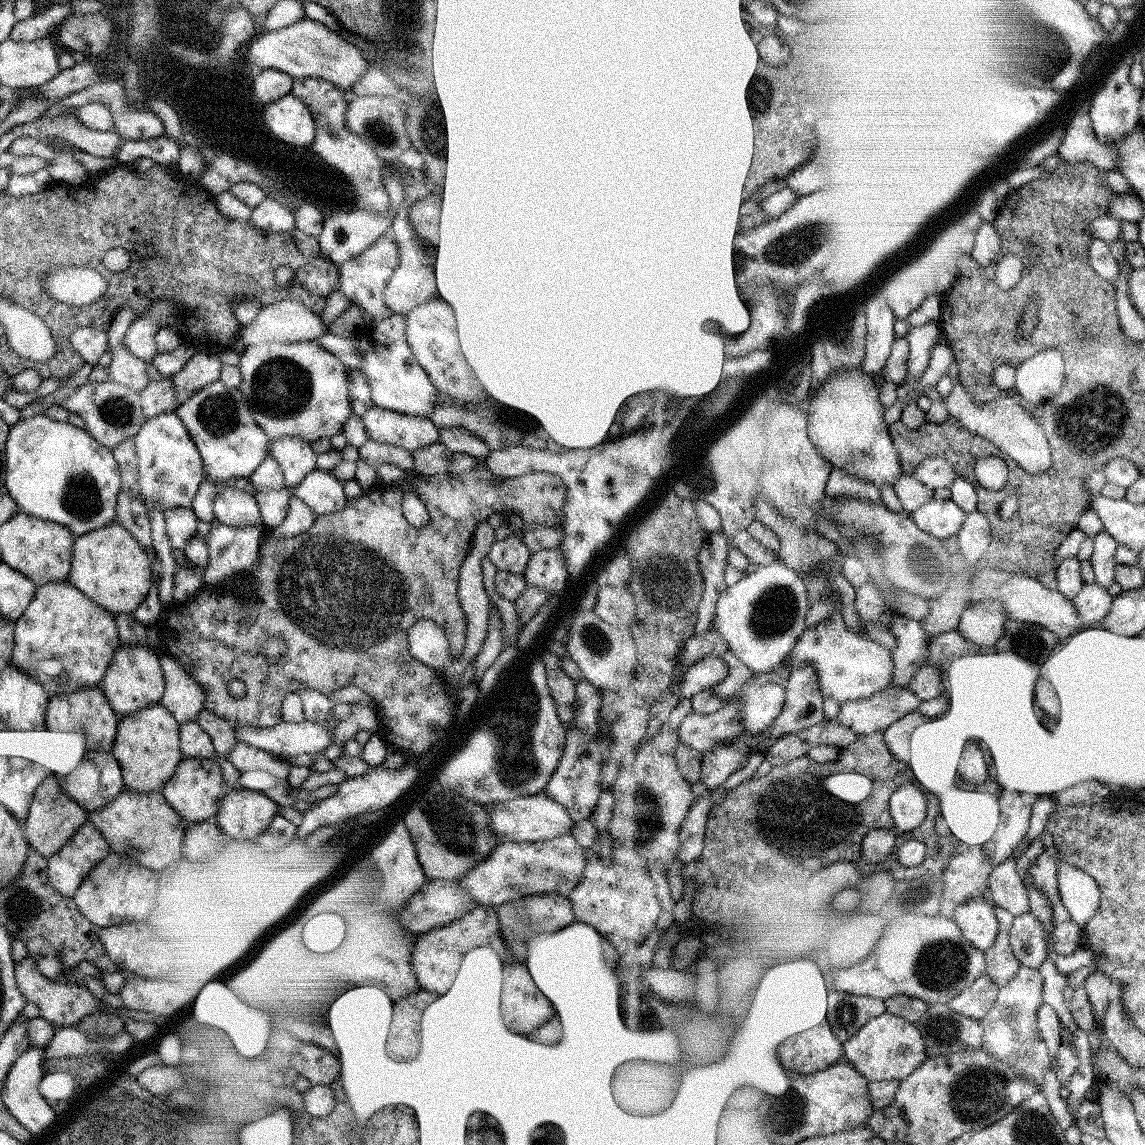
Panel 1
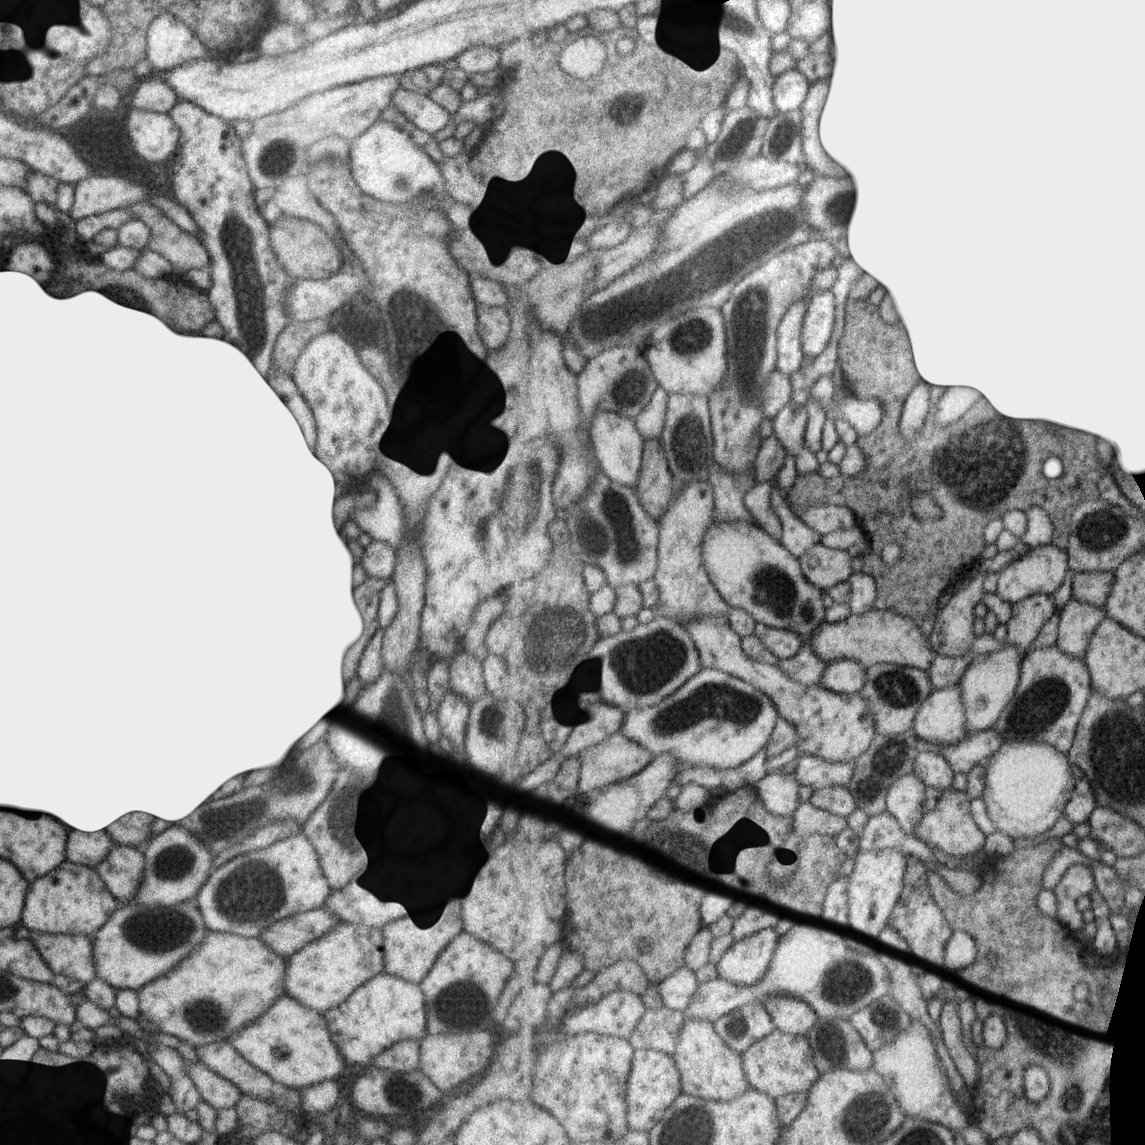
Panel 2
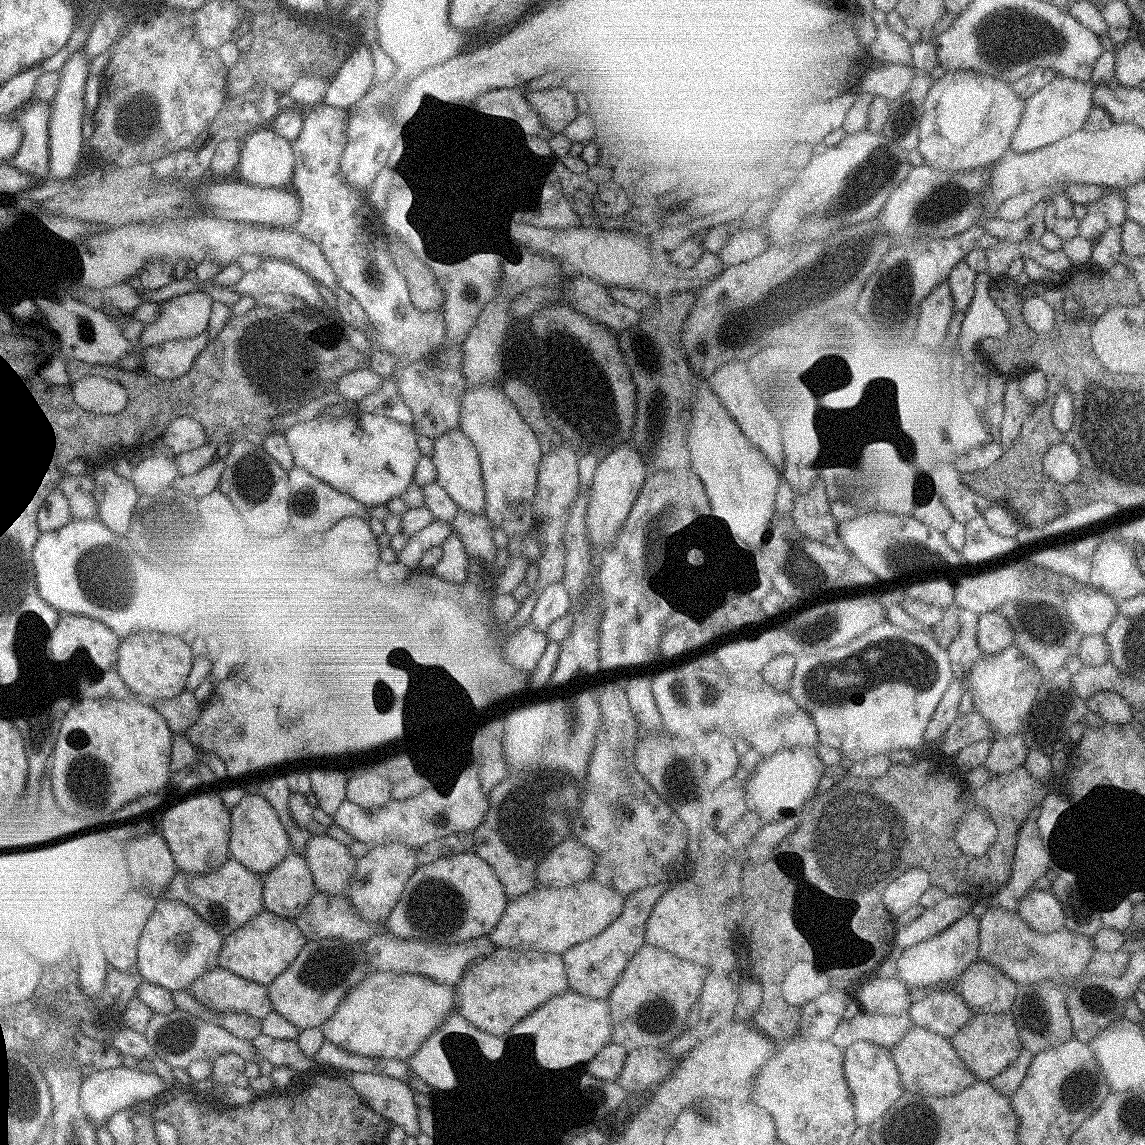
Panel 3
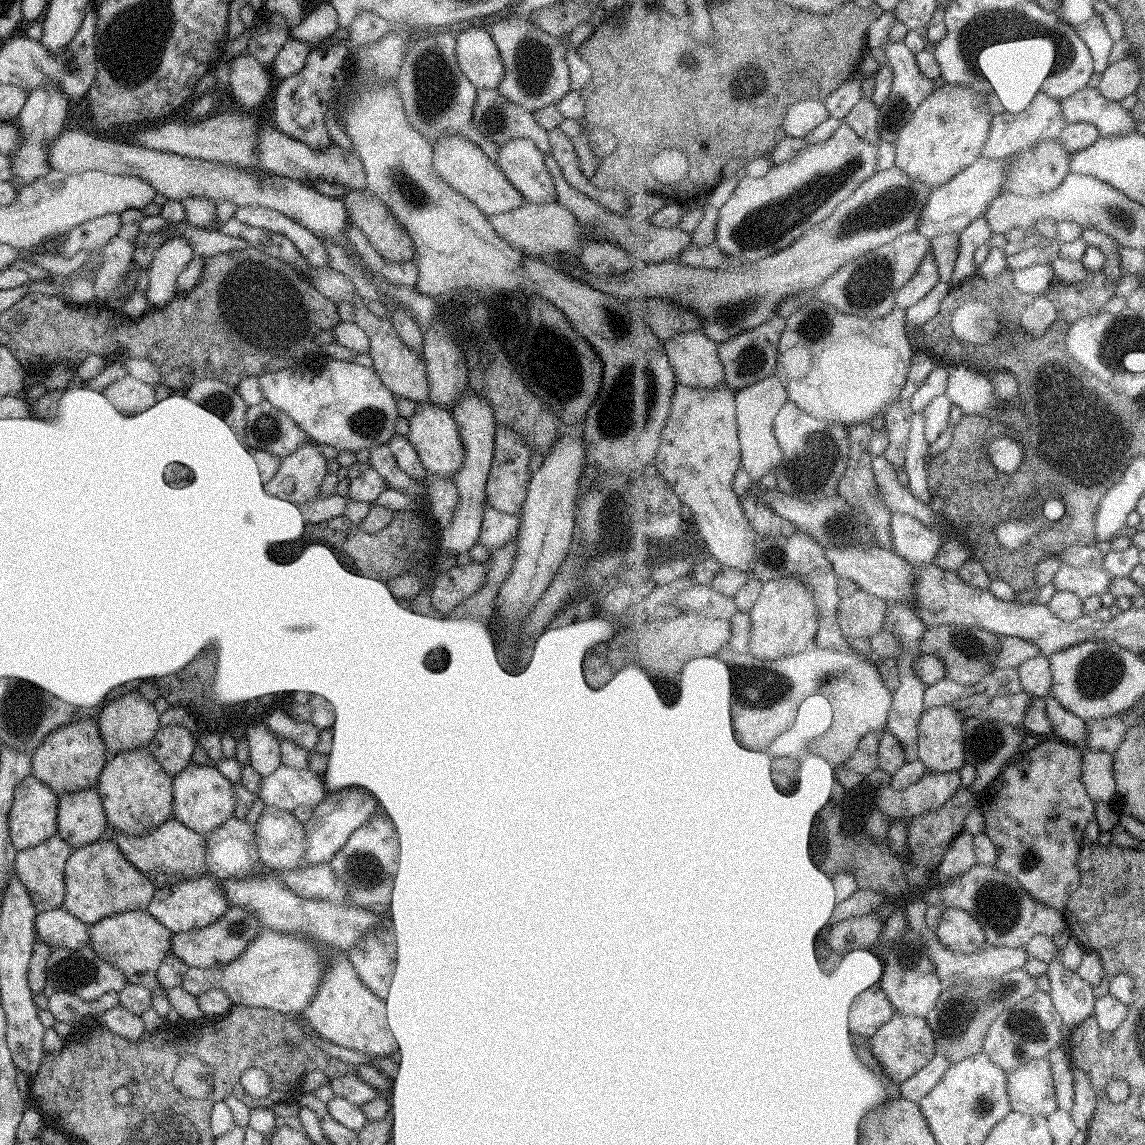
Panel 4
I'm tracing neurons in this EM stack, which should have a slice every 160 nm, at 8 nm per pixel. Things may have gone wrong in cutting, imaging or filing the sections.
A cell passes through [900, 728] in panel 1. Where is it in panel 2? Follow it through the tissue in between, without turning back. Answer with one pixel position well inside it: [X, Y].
[781, 793]

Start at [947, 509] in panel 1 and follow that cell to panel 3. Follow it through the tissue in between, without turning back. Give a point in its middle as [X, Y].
[985, 550]

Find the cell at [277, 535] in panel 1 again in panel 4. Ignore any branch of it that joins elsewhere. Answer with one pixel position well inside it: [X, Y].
[299, 474]

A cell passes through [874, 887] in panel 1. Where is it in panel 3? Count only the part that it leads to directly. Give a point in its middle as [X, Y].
[932, 922]

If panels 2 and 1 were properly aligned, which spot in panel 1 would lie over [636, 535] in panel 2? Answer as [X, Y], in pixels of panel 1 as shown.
[737, 486]

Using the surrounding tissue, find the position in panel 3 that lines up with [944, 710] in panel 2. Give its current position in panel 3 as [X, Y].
[1116, 645]

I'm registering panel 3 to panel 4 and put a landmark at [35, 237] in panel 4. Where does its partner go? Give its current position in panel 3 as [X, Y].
[58, 321]

